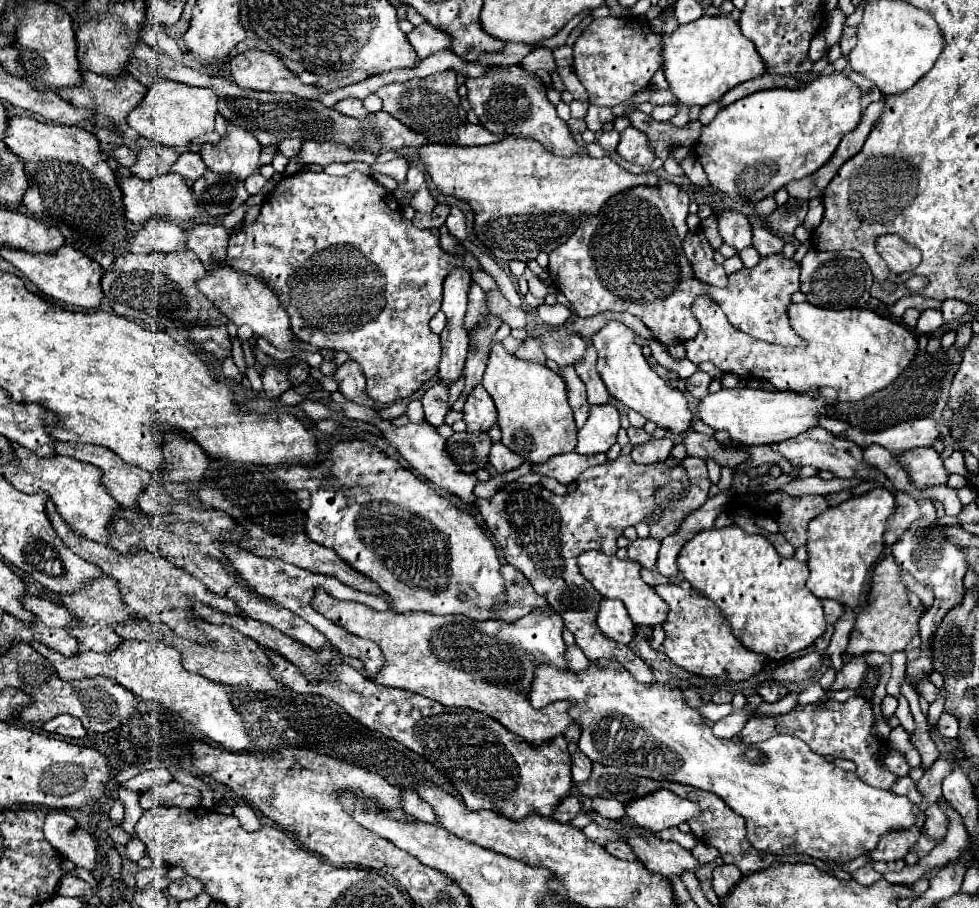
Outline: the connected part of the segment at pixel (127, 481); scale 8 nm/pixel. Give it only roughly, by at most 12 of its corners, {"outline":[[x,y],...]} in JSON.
{"outline":[[55,441],[55,453],[103,471],[105,491],[123,507],[137,493],[151,473],[121,461],[99,445]]}

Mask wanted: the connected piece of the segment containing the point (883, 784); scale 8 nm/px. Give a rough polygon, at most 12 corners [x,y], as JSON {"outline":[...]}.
{"outline":[[831,699],[753,717],[743,743],[789,733],[819,755],[853,761],[859,779],[889,789],[897,775],[871,735],[867,699]]}

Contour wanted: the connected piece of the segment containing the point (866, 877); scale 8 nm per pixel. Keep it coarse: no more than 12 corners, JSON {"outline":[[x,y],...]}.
{"outline":[[871,863],[857,869],[853,879],[861,885],[873,885],[879,881],[879,873]]}

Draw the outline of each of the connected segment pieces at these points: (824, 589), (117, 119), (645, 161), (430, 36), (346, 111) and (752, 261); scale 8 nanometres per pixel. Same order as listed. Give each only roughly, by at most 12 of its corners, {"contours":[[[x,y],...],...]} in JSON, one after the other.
{"contours":[[[895,495],[851,497],[807,525],[807,589],[857,609]],[[81,69],[81,85],[57,89],[93,109],[93,125],[125,123],[145,97],[129,73],[107,77]],[[635,127],[621,133],[617,153],[637,165],[651,165],[645,133]],[[427,23],[413,27],[407,39],[425,59],[449,47],[445,33]],[[341,99],[333,105],[343,115],[365,119],[361,99]],[[753,247],[739,253],[745,267],[755,267],[761,259]]]}

